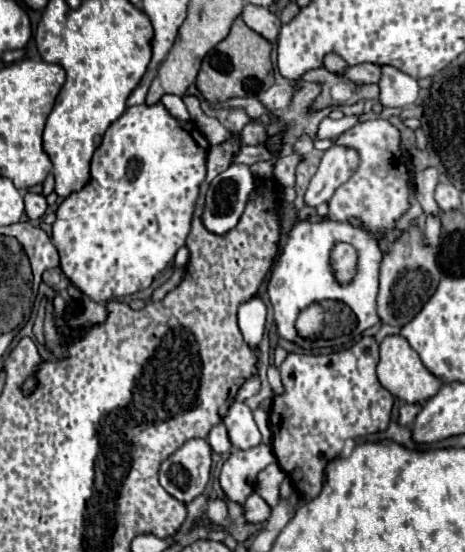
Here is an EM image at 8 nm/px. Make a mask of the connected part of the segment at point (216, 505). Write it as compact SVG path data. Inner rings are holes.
M212 499L208 503L208 509L206 509L206 515L216 523L216 525L222 525L228 517L228 505L224 499Z

